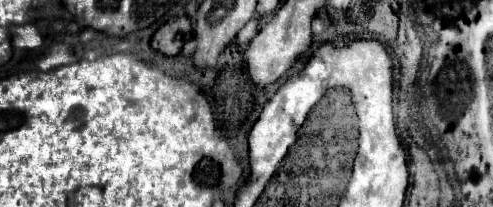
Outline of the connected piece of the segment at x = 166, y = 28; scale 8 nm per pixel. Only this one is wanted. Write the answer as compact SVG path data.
M172 16L152 36L152 48L166 56L180 54L186 40L192 38L192 22L188 16Z

